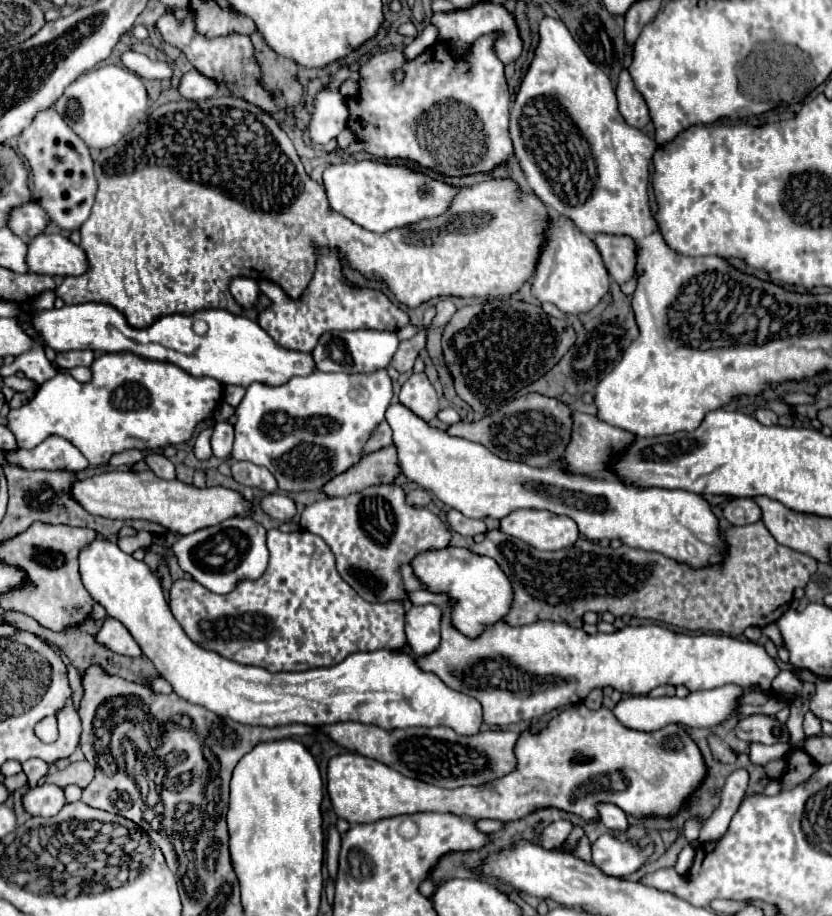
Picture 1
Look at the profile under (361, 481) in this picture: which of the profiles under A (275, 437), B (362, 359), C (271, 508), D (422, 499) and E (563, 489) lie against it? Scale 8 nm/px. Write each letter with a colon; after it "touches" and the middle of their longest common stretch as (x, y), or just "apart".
A: touches (341, 473)
B: apart
C: apart
D: apart
E: touches (398, 458)

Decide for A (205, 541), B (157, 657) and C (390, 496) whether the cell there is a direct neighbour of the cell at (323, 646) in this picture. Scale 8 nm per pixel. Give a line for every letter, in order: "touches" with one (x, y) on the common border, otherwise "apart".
A: touches (243, 579)
B: touches (257, 665)
C: touches (344, 579)

